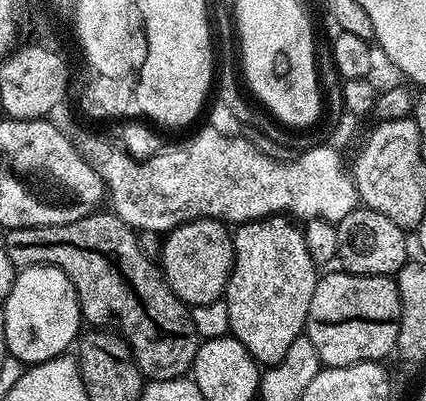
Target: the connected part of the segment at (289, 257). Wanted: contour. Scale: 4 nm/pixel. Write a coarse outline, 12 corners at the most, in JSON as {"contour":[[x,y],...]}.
{"contour":[[284,216],[237,225],[229,331],[264,368],[305,333],[318,267]]}

